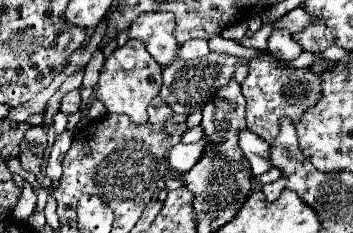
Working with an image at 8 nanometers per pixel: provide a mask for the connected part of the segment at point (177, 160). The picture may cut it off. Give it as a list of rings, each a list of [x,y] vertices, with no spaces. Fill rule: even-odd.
[[[197,141],[193,145],[175,145],[173,151],[169,153],[169,165],[171,169],[179,169],[179,171],[191,171],[197,163],[197,159],[201,159],[205,151],[205,141]]]

